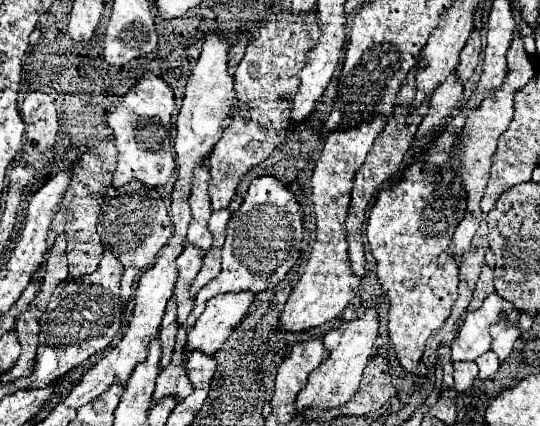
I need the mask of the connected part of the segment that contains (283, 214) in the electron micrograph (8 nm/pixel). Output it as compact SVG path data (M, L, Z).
M261 176L251 182L241 208L233 214L233 218L229 220L229 226L227 226L225 246L221 248L223 268L215 280L211 280L209 284L205 284L199 290L193 312L189 314L187 322L181 326L181 330L177 334L173 360L157 376L153 404L163 398L169 398L169 396L173 396L177 402L181 402L191 394L193 388L189 386L189 380L185 376L185 362L183 362L181 352L185 348L189 330L193 328L195 320L201 316L205 302L209 298L213 298L215 294L223 294L223 292L245 292L245 290L261 292L261 290L275 286L279 280L285 278L285 274L291 270L291 266L295 264L293 260L297 260L297 254L301 250L301 240L303 240L301 220L303 220L303 212L301 212L299 204L295 202L295 196L289 192L289 188L281 180L277 180L273 176Z

